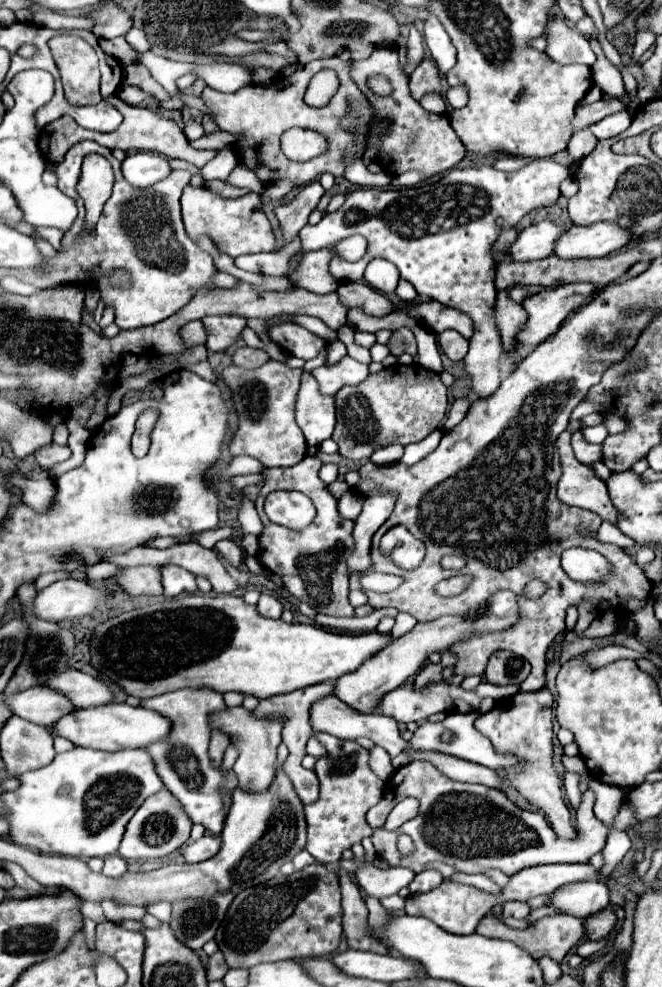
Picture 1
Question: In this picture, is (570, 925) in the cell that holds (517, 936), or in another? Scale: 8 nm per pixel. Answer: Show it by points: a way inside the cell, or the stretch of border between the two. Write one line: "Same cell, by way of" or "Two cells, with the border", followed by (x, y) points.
Same cell, by way of (565, 923)

